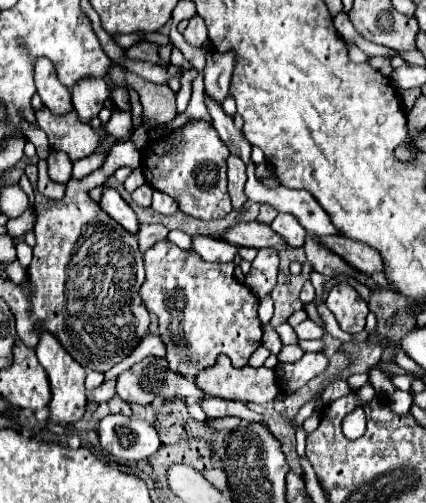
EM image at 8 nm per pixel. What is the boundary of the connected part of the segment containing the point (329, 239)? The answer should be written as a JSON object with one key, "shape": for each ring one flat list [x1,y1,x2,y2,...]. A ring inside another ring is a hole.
{"shape":[[323,236,319,240,323,244,327,244,329,250,339,254,351,268,355,268,367,276,383,272,383,260,381,260,379,252,375,252,371,246,351,240,347,236]]}

